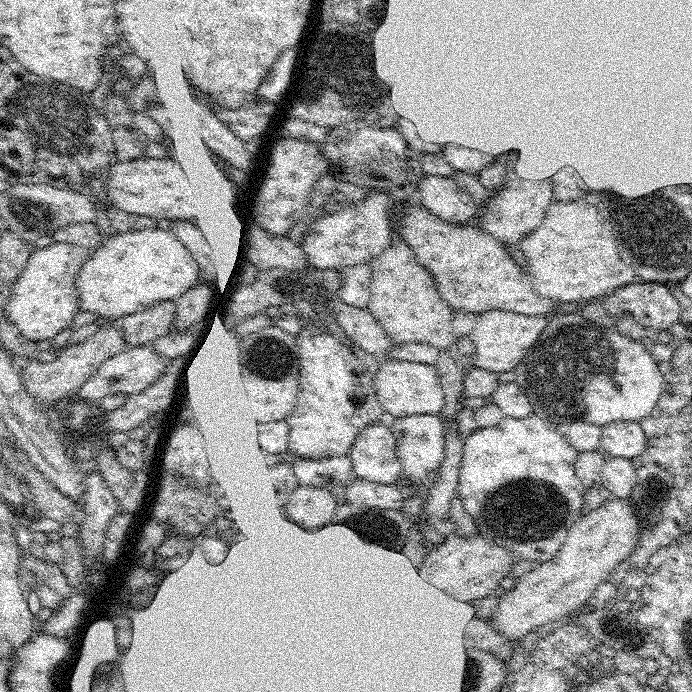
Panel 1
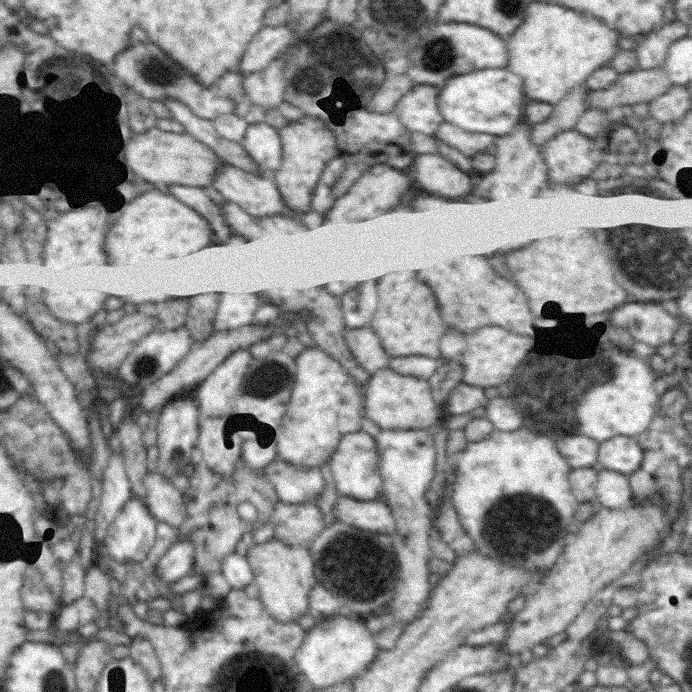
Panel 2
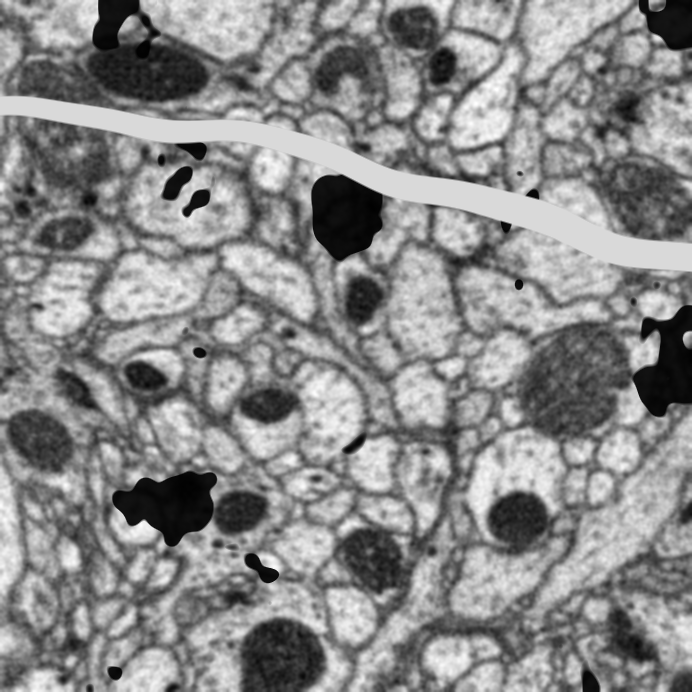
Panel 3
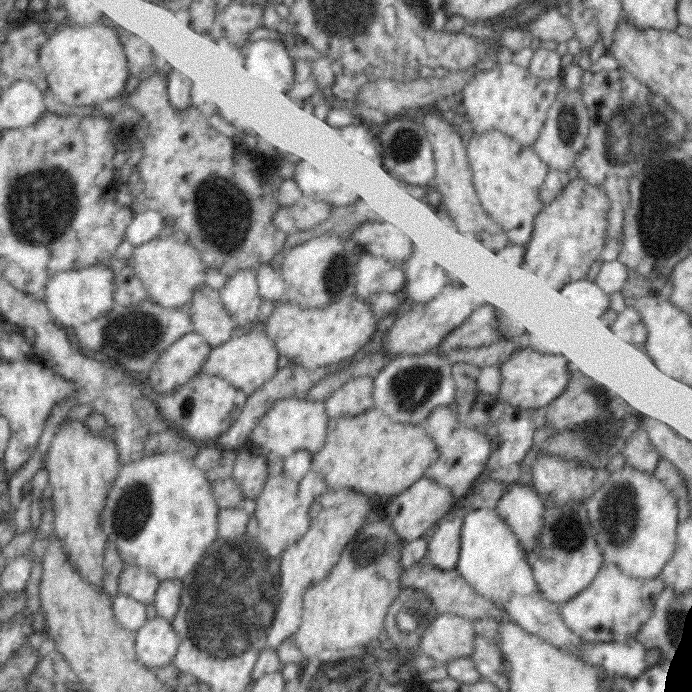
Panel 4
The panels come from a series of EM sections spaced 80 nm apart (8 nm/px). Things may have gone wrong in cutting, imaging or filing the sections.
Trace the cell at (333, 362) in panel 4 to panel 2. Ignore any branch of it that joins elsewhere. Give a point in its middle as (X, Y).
(323, 407)

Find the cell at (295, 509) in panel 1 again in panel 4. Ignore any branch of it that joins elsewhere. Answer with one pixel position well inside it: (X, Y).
(210, 321)

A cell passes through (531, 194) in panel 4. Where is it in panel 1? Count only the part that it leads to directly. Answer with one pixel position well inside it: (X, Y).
(132, 272)

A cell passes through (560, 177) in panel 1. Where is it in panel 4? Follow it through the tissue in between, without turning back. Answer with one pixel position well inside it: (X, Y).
(448, 638)

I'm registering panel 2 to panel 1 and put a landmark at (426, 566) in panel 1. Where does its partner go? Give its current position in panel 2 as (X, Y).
(425, 600)

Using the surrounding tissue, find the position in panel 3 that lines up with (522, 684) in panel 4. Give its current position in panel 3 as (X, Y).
(580, 33)

